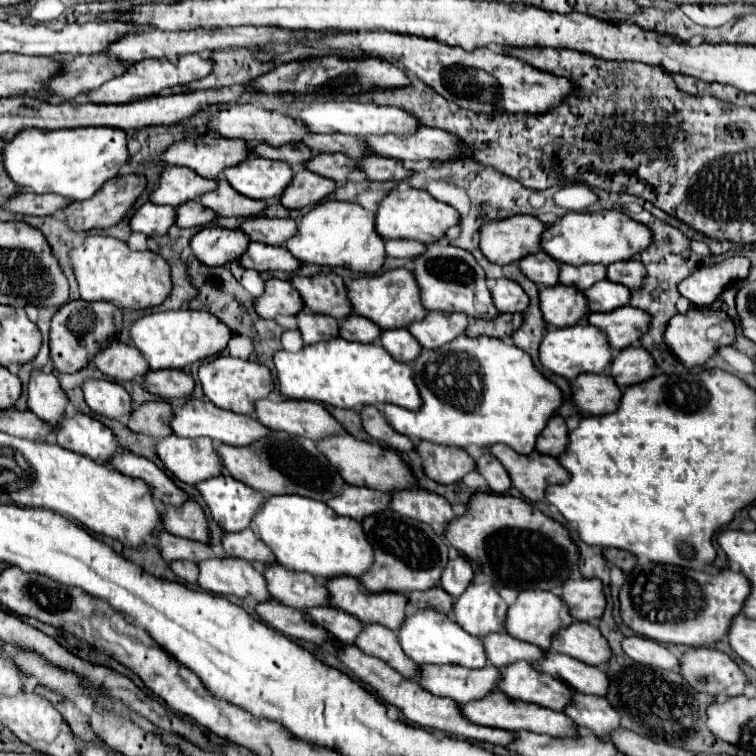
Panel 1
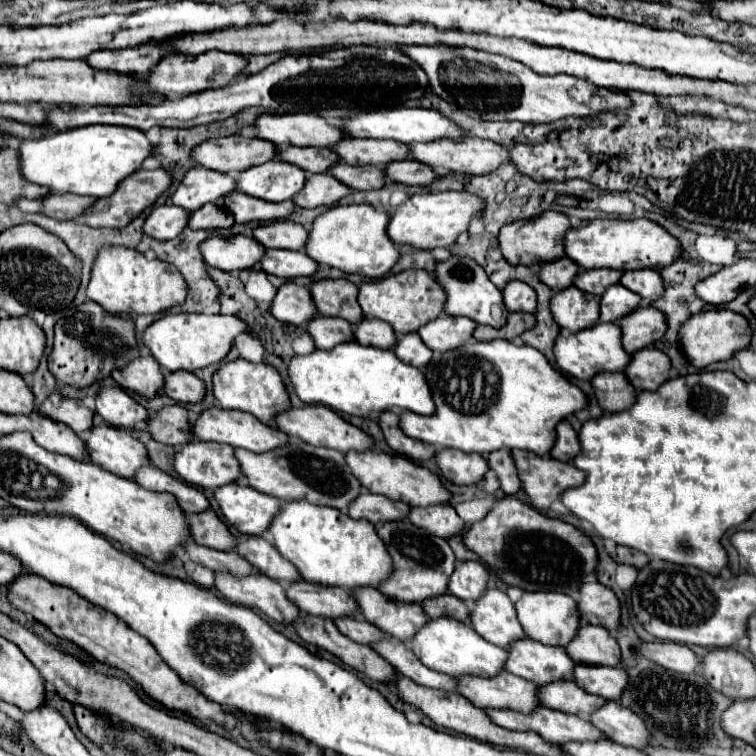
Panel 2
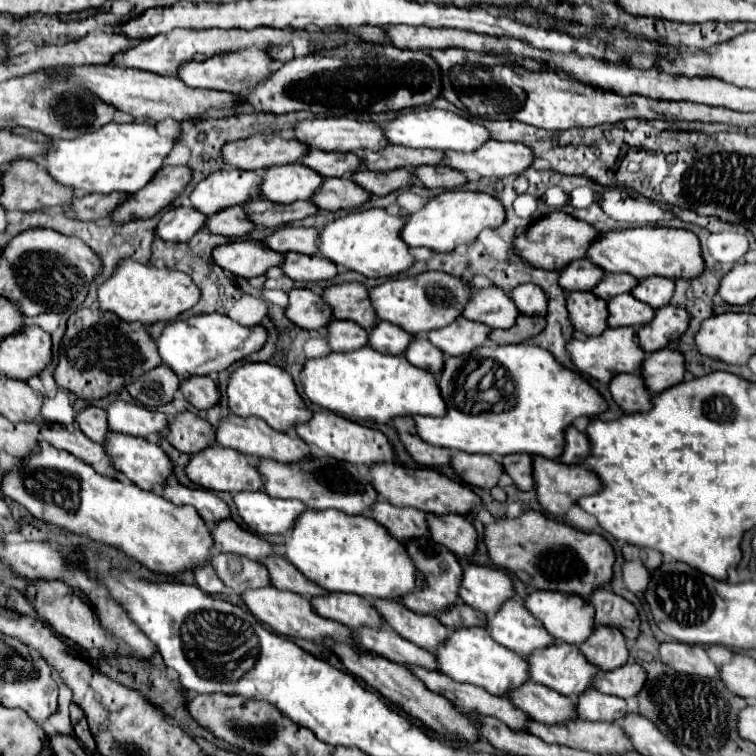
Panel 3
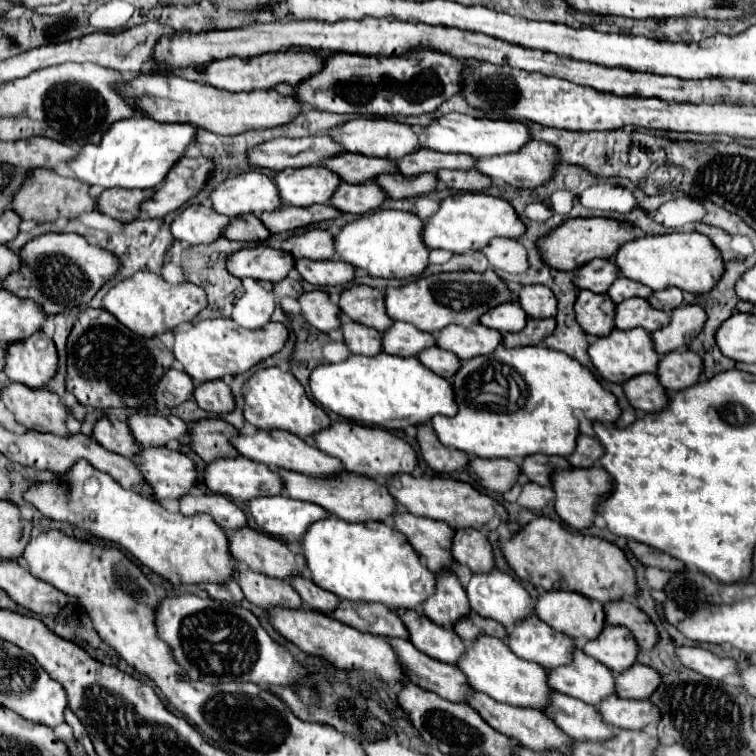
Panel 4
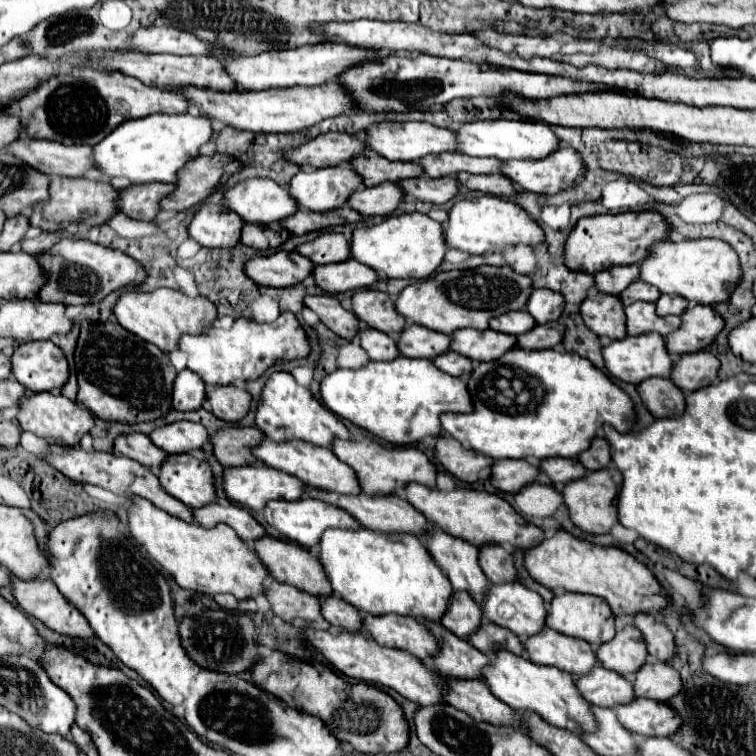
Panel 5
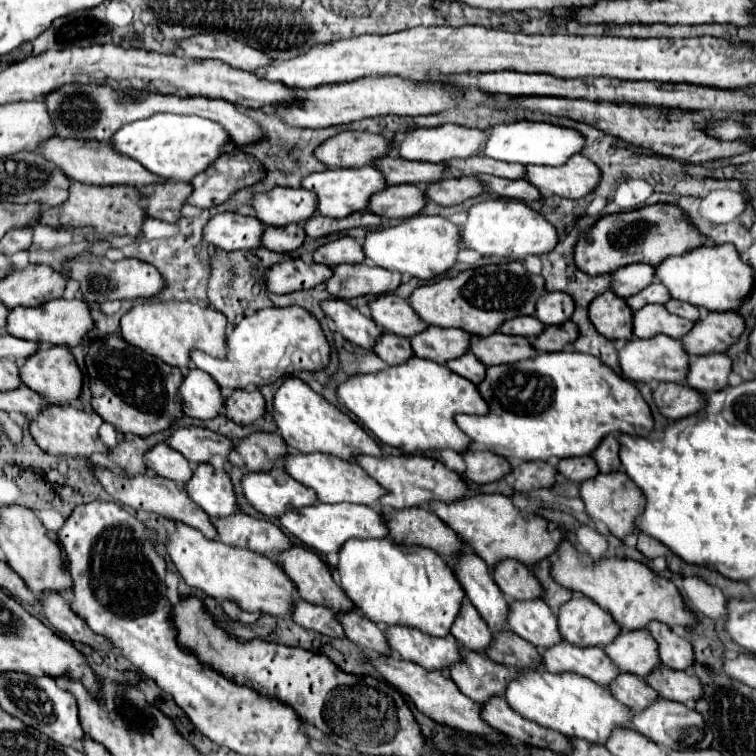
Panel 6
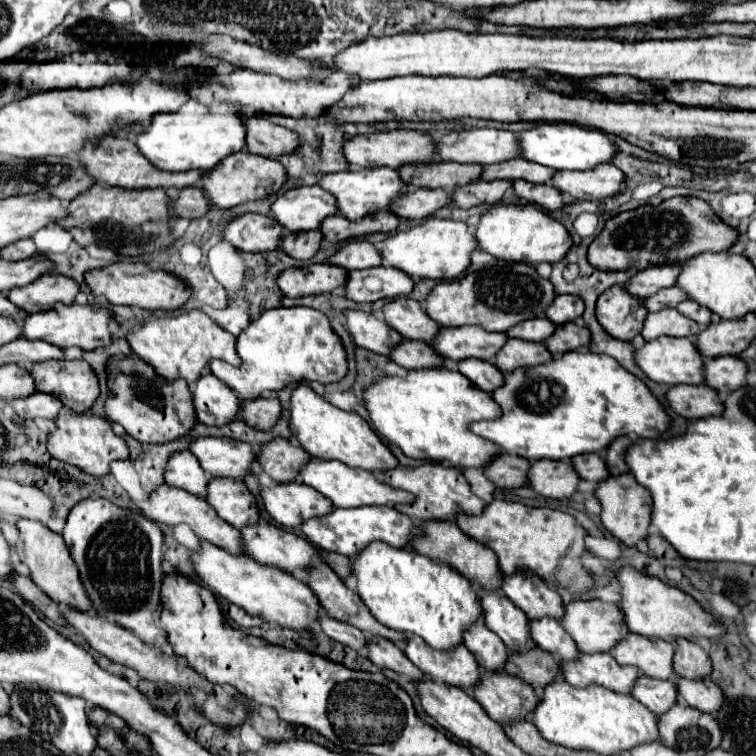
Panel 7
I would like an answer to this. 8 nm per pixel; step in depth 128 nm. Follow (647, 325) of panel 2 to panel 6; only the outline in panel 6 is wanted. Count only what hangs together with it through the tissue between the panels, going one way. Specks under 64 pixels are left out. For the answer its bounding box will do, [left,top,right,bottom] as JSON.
[682,312,746,356]

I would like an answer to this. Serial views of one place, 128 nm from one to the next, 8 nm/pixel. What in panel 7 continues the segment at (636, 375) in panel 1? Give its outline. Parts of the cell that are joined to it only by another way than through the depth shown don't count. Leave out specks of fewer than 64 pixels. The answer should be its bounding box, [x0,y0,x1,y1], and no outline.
[704,356,746,396]

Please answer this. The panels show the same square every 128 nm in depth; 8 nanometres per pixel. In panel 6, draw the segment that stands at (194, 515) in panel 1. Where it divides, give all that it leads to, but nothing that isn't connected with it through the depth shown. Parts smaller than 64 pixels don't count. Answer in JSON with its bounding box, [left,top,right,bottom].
[276,546,356,612]

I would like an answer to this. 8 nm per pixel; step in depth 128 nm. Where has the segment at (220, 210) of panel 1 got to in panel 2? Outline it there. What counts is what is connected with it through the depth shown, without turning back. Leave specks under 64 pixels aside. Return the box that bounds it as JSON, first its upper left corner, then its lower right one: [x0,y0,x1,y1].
[220,192,296,224]

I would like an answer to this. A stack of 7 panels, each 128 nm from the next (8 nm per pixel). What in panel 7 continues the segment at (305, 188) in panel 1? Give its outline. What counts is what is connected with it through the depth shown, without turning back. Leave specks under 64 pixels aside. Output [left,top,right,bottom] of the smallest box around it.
[390,188,450,220]

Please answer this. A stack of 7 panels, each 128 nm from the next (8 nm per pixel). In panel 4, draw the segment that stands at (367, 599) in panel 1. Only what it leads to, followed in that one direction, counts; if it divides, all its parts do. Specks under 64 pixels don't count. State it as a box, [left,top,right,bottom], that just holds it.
[398,610,468,664]

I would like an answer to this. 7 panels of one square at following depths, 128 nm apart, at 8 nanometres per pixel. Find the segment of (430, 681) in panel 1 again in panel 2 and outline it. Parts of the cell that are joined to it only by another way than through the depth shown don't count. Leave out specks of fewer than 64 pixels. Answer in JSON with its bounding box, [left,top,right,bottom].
[456,672,540,714]

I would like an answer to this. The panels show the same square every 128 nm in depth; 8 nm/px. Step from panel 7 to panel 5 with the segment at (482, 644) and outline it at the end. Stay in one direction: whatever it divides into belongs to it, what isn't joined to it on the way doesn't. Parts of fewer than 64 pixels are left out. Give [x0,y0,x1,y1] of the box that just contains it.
[440,592,480,640]

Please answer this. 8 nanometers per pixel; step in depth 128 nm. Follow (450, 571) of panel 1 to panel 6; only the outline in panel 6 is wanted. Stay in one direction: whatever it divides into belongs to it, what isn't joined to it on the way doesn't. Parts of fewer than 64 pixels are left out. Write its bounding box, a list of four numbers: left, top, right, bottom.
[508,600,560,650]

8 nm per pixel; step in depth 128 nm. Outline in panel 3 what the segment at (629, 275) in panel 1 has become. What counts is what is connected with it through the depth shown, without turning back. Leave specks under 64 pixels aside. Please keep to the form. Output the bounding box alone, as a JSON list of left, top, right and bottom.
[632,276,676,308]

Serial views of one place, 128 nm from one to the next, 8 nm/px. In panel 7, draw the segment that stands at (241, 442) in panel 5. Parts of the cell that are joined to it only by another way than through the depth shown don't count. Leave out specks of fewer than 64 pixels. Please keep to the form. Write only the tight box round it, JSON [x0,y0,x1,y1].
[258,438,312,484]

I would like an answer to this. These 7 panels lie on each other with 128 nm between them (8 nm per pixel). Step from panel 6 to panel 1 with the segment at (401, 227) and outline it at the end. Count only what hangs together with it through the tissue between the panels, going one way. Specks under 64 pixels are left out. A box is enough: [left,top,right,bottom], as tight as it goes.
[286,202,386,274]

